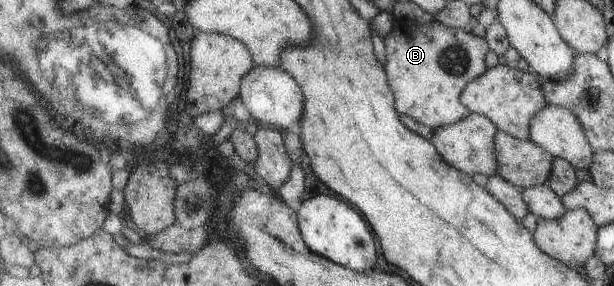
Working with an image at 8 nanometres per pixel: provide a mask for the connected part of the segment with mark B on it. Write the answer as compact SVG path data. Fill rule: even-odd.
M437 20L413 26L395 22L384 38L386 71L397 98L397 110L429 126L433 131L467 118L470 110L461 100L464 88L473 79L484 75L490 44L484 37L467 30L448 27Z

